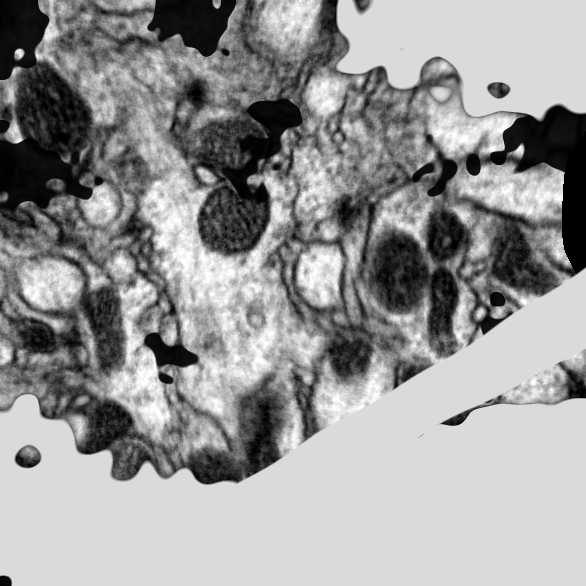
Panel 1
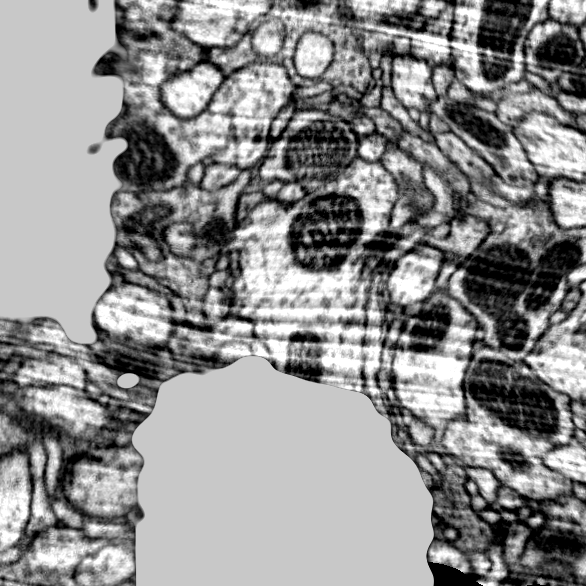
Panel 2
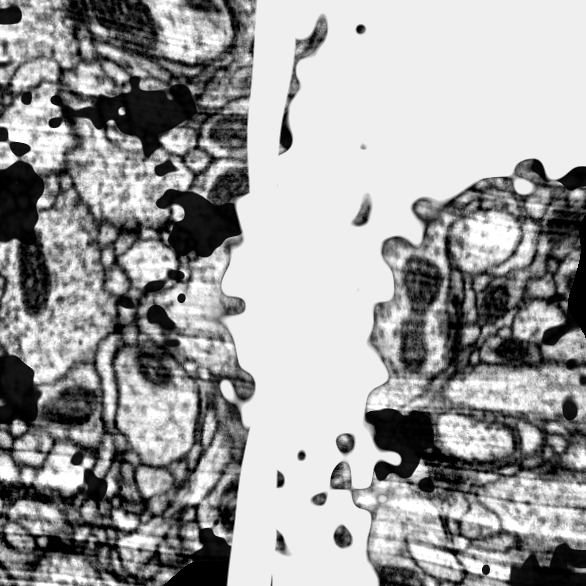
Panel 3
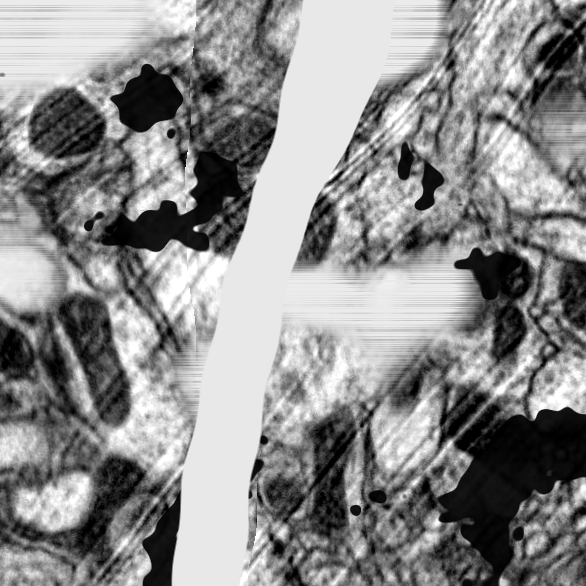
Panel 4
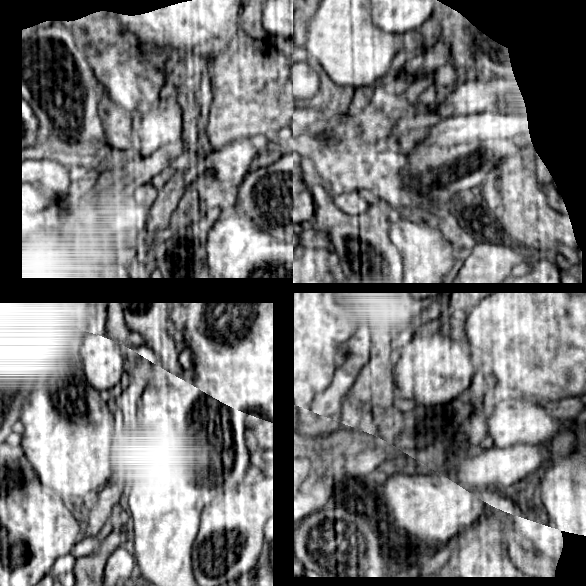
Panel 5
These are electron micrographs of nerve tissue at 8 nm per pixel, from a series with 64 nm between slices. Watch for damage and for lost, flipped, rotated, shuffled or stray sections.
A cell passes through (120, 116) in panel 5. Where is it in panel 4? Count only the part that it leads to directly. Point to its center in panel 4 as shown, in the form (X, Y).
(431, 100)

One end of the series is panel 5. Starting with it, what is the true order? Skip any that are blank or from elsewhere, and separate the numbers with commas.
5, 2, 1, 4, 3

